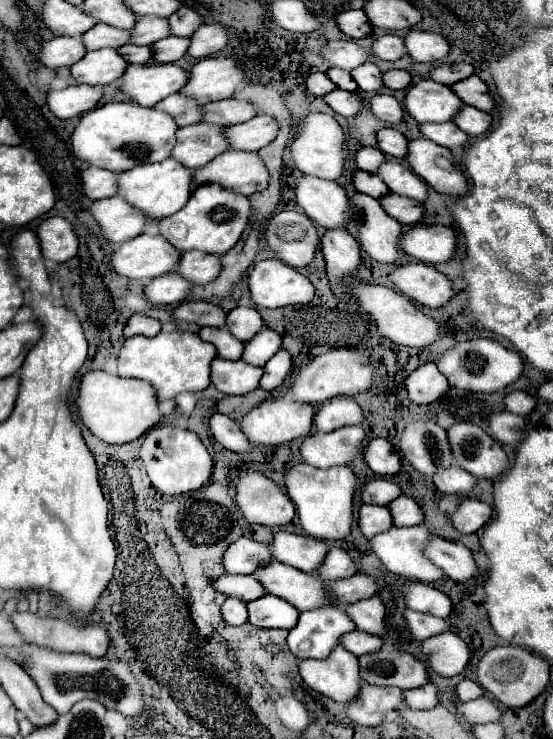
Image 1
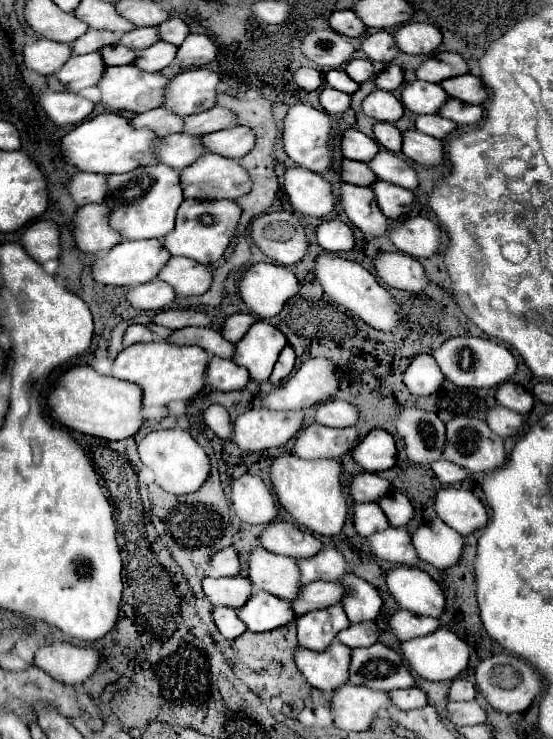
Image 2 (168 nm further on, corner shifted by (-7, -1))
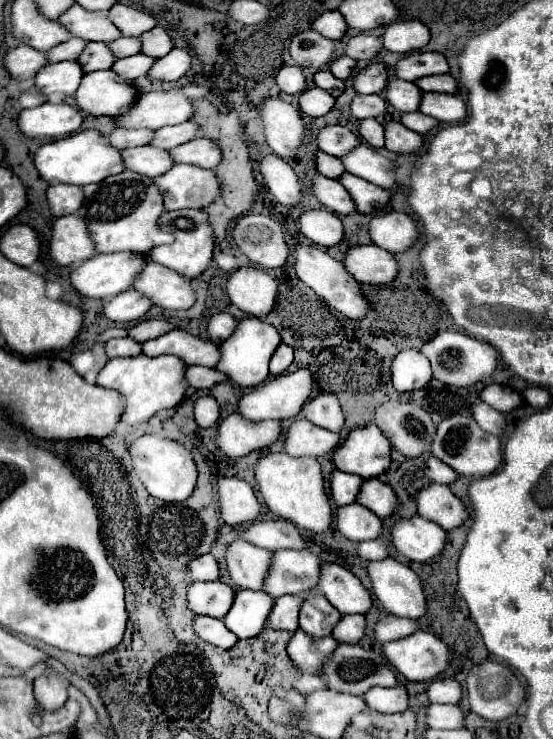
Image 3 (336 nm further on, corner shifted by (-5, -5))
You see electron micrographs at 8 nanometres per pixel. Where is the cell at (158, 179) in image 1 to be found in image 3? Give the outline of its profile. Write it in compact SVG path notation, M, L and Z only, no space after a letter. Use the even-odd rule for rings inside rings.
M124 170L116 176L108 176L102 182L84 186L84 206L80 214L88 222L92 240L98 252L134 252L148 254L158 244L170 244L174 236L158 228L160 216L166 212L164 196L158 192L154 178L138 176L138 172Z

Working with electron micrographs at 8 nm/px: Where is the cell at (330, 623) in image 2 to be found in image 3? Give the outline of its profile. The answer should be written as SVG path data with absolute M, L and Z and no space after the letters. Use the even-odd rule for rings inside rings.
M316 592L306 598L306 604L300 610L300 628L312 638L324 638L332 634L338 618L342 618L340 612L330 606L320 592Z

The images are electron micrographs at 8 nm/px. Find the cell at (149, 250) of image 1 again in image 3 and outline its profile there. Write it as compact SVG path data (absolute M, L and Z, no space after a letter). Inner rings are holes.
M132 252L96 254L74 268L70 280L80 294L106 300L118 292L130 290L142 264L146 264L144 256L134 256Z

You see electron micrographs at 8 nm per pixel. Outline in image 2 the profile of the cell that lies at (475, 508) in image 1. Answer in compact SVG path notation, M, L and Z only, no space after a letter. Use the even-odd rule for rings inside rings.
M454 486L436 492L434 510L440 520L444 520L462 536L472 534L488 522L488 512L484 504L470 490Z

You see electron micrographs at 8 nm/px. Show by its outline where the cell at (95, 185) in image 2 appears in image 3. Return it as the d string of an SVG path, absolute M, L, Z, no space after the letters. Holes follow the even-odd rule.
M52 184L46 192L50 210L56 218L74 214L82 208L82 188L70 184Z

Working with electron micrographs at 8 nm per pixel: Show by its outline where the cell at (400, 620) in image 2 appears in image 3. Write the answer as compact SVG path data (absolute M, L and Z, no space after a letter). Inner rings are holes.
M388 614L384 616L382 620L378 620L376 628L374 628L374 634L376 634L376 640L378 642L390 642L390 640L398 640L402 636L410 636L414 634L414 630L418 630L418 622L416 620L410 620L410 618L398 618L394 614Z

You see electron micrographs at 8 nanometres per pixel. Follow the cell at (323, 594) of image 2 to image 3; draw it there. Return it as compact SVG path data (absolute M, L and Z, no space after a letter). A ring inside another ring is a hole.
M286 594L286 596L278 598L270 612L268 626L276 628L276 630L292 630L294 632L302 604L304 604L304 598L298 598L298 596Z

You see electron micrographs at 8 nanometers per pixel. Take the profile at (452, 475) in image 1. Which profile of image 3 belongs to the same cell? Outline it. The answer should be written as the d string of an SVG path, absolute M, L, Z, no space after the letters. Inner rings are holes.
M428 456L424 474L430 478L430 482L436 484L452 484L458 478L458 474L448 464L442 464L442 460L436 460L434 456Z

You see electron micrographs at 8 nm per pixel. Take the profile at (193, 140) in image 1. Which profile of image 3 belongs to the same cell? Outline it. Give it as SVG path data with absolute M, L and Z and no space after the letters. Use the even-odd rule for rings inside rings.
M138 146L138 148L126 148L122 150L122 158L126 168L156 178L166 174L172 166L174 160L170 160L170 152L162 150L162 148L154 148L154 146Z

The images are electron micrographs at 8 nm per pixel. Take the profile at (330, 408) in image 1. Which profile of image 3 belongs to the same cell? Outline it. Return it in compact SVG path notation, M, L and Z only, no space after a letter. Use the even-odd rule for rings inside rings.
M320 394L304 406L304 416L312 424L326 428L330 432L340 432L344 426L344 414L340 402L334 394Z

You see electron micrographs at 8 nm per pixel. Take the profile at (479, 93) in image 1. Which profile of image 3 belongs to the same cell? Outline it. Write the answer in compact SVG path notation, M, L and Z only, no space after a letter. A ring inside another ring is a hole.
M440 74L440 76L426 76L422 80L416 80L416 86L424 92L442 92L442 94L458 94L458 82L452 74Z

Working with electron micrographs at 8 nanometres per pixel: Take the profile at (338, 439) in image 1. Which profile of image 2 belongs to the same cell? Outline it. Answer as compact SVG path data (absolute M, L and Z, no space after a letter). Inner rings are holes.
M318 422L306 426L294 440L294 454L298 458L338 458L350 452L358 444L358 430L350 428L328 428Z

